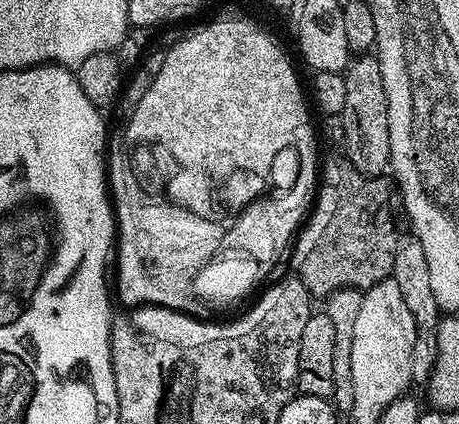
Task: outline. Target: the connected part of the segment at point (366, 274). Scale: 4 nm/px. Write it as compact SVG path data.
M345 164L329 166L326 170L324 167L323 174L324 177L319 182L319 193L316 195L315 205L307 221L300 227L295 238L295 245L291 250L292 273L304 284L307 292L318 300L328 298L337 290L352 288L364 292L370 290L375 284L379 284L384 278L390 277L393 273L395 252L399 241L399 235L397 235L399 210L395 205L395 190L388 177L365 178L363 181L362 175Z

